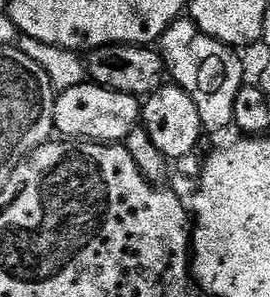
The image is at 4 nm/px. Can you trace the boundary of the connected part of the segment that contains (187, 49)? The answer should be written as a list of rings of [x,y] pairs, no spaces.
[[[179,17],[168,28],[160,40],[160,54],[171,79],[177,86],[184,88],[196,101],[196,109],[200,113],[203,132],[222,131],[234,127],[233,109],[236,95],[243,87],[242,63],[238,60],[239,52],[227,47],[225,43],[208,37],[194,20]]]

